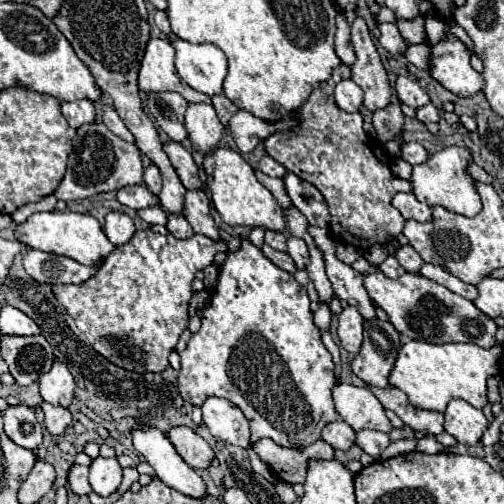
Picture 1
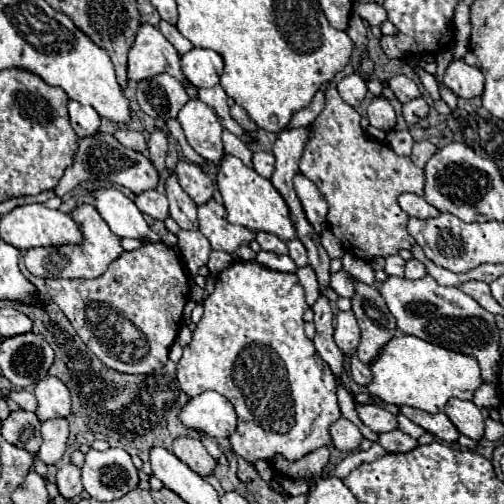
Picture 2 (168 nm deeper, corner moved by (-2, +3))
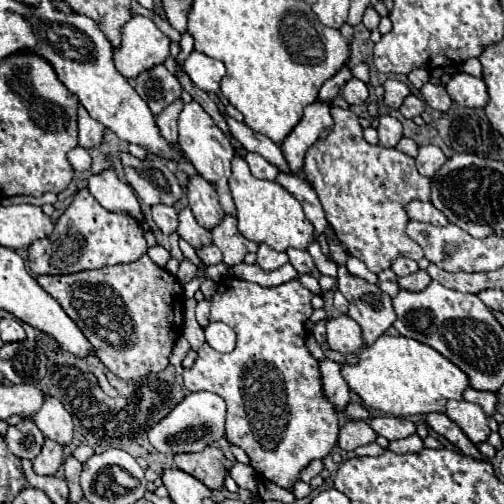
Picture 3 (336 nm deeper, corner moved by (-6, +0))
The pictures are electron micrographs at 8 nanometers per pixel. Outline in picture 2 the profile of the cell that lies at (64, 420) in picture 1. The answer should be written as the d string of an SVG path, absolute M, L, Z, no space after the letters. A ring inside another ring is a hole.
M52 419L42 423L42 447L34 455L36 461L44 465L56 465L66 449L68 439L68 421L66 419Z

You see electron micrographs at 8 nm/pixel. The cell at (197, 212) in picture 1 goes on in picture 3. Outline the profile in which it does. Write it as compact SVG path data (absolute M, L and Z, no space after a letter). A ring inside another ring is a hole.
M226 214L222 222L212 228L212 244L218 246L224 254L224 262L228 266L240 264L248 252L256 252L258 244L244 238L236 228L236 216Z

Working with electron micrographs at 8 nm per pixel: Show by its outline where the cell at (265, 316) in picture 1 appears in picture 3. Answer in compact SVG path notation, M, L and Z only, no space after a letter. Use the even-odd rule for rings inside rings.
M226 276L218 282L218 290L210 300L210 322L228 324L236 336L238 344L230 354L220 354L204 342L198 350L198 358L192 368L184 368L184 386L190 392L208 390L220 394L228 404L228 430L226 440L240 446L250 456L250 466L266 480L292 490L302 468L312 460L324 458L332 452L338 440L338 412L324 400L324 390L320 388L320 366L316 358L308 352L304 340L304 322L312 314L312 292L300 284L298 278L284 282L274 288L264 288L236 276Z

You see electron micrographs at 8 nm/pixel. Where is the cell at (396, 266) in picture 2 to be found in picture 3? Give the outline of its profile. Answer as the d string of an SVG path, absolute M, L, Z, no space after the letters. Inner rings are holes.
M398 258L398 260L392 264L392 270L394 270L396 276L400 278L400 276L408 276L408 274L416 272L416 270L418 270L418 264L416 264L414 260L410 260L410 258Z

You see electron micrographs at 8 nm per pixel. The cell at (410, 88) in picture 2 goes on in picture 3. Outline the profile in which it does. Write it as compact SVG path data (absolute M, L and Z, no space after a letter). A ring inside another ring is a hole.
M386 80L384 82L384 90L386 90L384 102L390 108L396 108L396 110L404 104L404 98L410 94L410 88L404 82L400 82L400 80Z

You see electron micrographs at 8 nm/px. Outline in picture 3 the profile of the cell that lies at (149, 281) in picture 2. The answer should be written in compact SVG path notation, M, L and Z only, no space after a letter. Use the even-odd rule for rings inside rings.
M148 254L130 264L104 266L98 270L84 270L64 276L38 276L38 284L64 308L64 312L92 344L98 360L118 378L138 380L146 374L160 372L170 364L168 356L174 342L182 334L184 288L176 276L172 276L166 268L154 264Z

